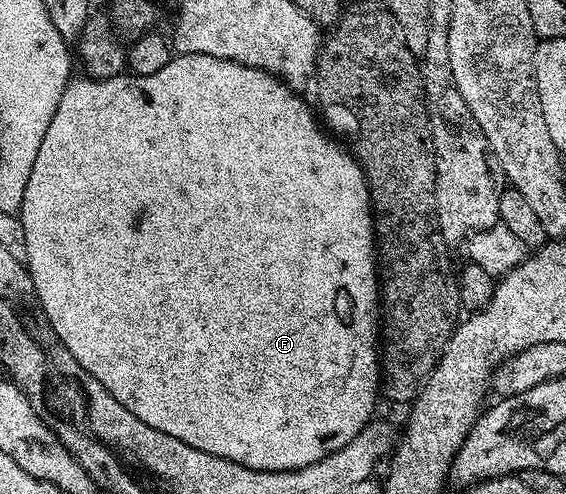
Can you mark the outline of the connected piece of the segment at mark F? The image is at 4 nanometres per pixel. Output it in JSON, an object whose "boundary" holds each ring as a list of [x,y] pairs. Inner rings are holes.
{"boundary":[[[195,53],[171,56],[169,63],[152,75],[119,75],[103,81],[96,81],[85,75],[75,76],[66,86],[64,95],[60,95],[56,115],[52,115],[52,123],[48,123],[48,131],[44,131],[36,164],[32,166],[32,175],[28,175],[28,191],[24,191],[24,203],[20,210],[20,241],[22,245],[26,244],[24,264],[30,275],[32,293],[33,296],[38,296],[42,313],[58,336],[55,337],[57,344],[63,345],[70,352],[72,359],[80,363],[85,373],[104,383],[108,395],[112,395],[112,399],[116,399],[120,407],[128,407],[128,411],[132,411],[132,415],[136,415],[140,423],[148,423],[148,427],[156,427],[156,431],[164,431],[164,435],[172,435],[172,439],[180,439],[188,443],[188,447],[208,451],[208,455],[232,459],[232,463],[240,463],[256,471],[292,471],[308,467],[308,463],[316,463],[332,455],[332,451],[340,451],[340,447],[356,439],[358,432],[372,419],[373,413],[370,412],[378,401],[378,381],[380,385],[380,270],[376,260],[374,214],[366,176],[358,166],[353,152],[346,147],[341,149],[320,124],[315,110],[310,110],[294,93],[297,92],[285,81],[264,69],[253,69],[247,65],[238,65],[235,61]]]}

